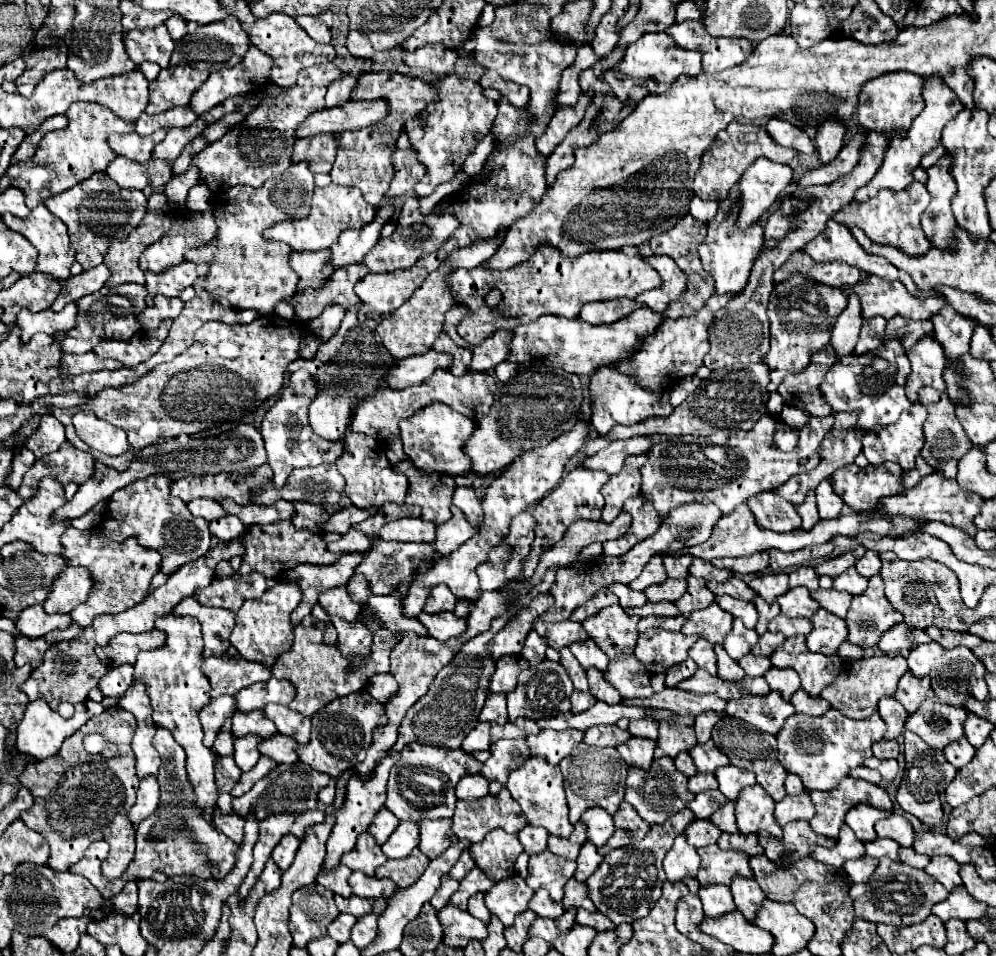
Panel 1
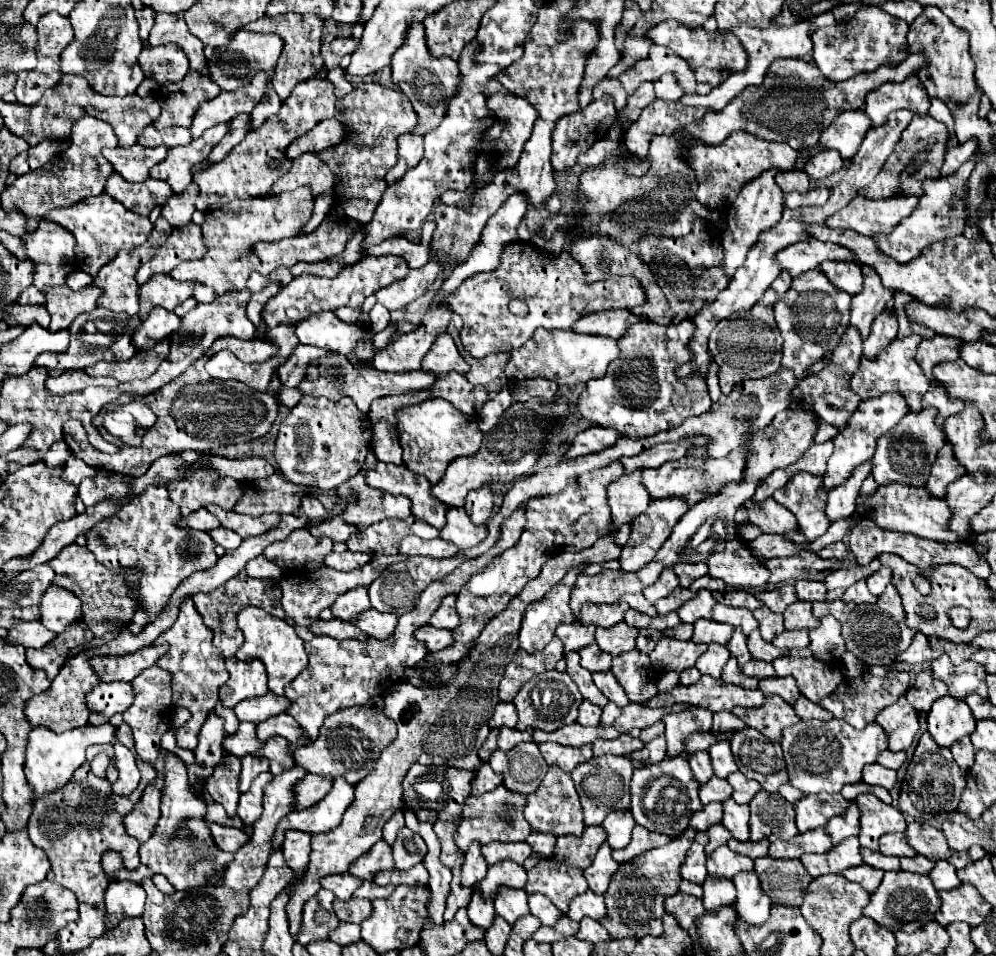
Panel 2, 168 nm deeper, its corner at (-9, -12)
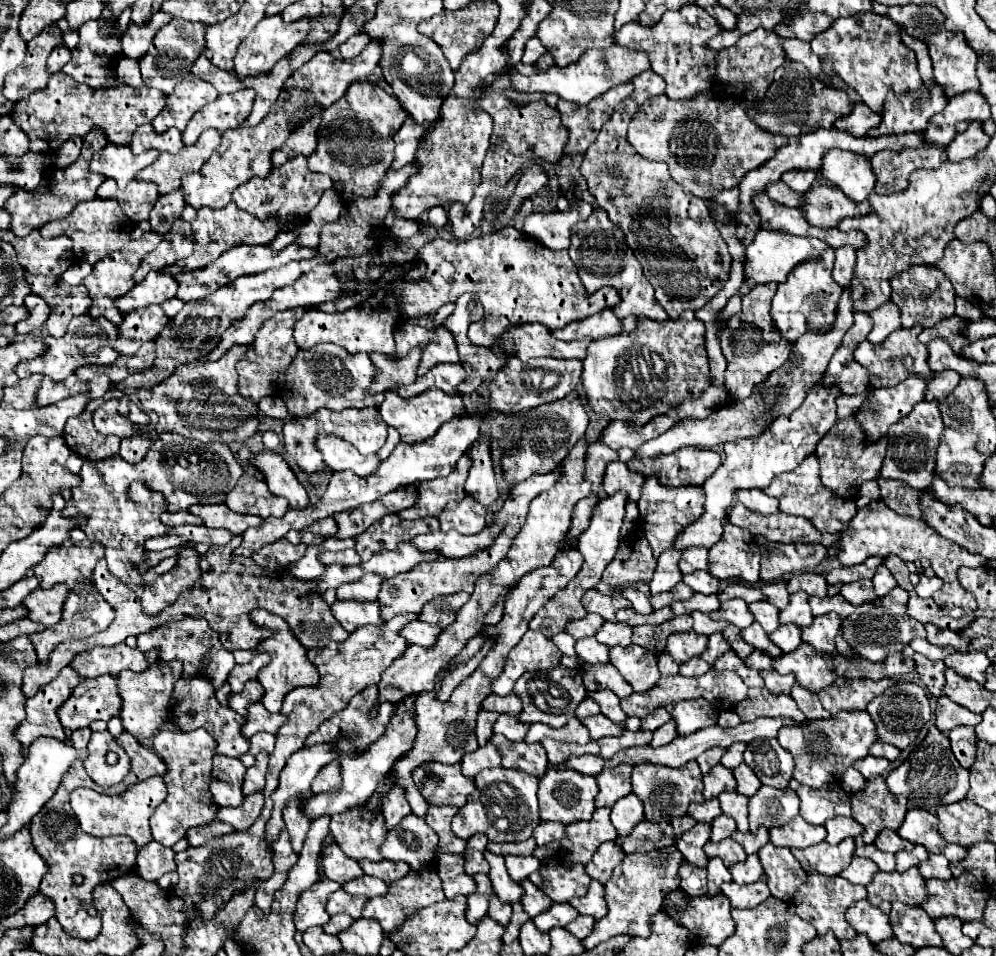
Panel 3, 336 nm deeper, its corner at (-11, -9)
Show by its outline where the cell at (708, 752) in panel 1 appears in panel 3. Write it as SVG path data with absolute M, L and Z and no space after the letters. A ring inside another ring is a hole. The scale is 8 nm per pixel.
M735 743L735 745L731 745L731 747L725 751L721 763L723 763L725 767L729 767L729 769L735 769L737 765L743 763L743 751L745 751L745 749L747 749L747 743Z

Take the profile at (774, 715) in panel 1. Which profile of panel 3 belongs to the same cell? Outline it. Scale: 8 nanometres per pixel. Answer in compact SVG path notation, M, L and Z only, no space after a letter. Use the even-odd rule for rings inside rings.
M751 687L747 699L739 701L735 707L735 713L741 717L741 721L755 721L757 717L789 717L795 721L805 719L793 697L773 695L765 687Z

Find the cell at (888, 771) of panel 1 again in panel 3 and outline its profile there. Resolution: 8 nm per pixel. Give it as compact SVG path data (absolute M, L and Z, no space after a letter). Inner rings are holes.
M867 755L867 757L863 757L863 759L859 759L859 761L855 761L855 765L853 765L865 779L869 779L869 777L875 777L875 775L887 775L889 773L889 767L891 767L891 763L885 759L885 757L873 757L873 755Z

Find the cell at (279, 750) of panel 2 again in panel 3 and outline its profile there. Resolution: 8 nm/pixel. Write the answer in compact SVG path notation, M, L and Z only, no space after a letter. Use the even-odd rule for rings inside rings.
M257 733L249 739L249 753L251 755L257 755L259 751L271 753L273 747L275 747L275 735L271 735L271 733Z

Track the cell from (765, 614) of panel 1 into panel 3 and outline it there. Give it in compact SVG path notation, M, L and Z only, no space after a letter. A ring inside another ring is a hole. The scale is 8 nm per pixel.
M759 601L759 603L751 603L749 611L753 613L755 621L765 629L765 633L771 633L779 627L779 609L767 601Z

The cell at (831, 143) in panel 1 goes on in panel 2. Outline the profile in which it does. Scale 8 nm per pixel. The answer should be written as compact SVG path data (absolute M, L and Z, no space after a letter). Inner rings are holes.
M841 112L829 128L823 130L819 144L823 148L837 150L843 160L849 160L857 154L857 148L861 146L861 140L865 138L865 132L869 130L869 120L865 120L865 112Z

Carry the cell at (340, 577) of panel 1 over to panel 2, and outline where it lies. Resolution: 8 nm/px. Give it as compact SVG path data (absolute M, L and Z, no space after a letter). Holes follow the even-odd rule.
M397 554L395 558L387 556L387 558L369 560L369 564L361 566L357 570L351 570L351 572L339 572L339 570L331 570L331 568L319 568L315 572L305 572L305 574L299 574L299 576L293 576L293 578L283 578L281 580L281 592L283 592L281 604L283 604L283 610L287 612L287 618L291 618L297 626L309 628L319 618L319 612L325 610L325 608L329 608L337 600L337 596L341 596L343 592L353 590L357 586L369 586L389 564L399 562L399 560L405 560L405 558L401 554Z

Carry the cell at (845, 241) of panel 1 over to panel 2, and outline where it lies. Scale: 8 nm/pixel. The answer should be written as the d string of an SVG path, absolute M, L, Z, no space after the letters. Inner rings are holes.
M815 238L783 248L777 254L777 260L779 260L781 268L791 272L793 278L799 276L801 272L807 272L809 268L817 268L823 260L839 260L839 262L849 262L849 264L861 264L849 248L833 244L833 242L821 242L821 240L815 240Z

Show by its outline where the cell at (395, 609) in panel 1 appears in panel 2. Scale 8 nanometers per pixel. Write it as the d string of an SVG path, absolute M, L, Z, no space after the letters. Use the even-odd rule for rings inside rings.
M375 608L365 610L361 616L357 616L357 620L351 620L359 630L363 630L367 636L377 638L377 640L387 640L389 636L393 636L395 624L397 624L397 616L391 612L379 612Z

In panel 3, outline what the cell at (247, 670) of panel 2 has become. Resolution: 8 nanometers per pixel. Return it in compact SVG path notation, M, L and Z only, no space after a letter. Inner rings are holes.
M261 653L261 655L255 655L249 663L245 663L245 665L235 665L235 669L229 673L229 685L231 685L231 691L233 693L239 693L239 689L243 689L243 685L247 683L247 681L251 681L251 679L255 679L257 677L257 673L259 673L259 669L263 667L263 665L267 665L267 661L269 661L269 655L267 653Z

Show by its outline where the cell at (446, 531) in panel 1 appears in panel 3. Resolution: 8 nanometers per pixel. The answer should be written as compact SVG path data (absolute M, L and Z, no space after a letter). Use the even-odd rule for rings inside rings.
M467 495L463 501L447 503L437 519L439 519L441 531L455 529L463 535L475 535L479 533L479 529L483 529L485 515L487 515L487 509Z

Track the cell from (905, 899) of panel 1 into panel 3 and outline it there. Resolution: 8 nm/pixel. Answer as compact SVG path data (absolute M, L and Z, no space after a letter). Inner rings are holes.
M917 867L907 869L905 873L885 873L877 871L873 875L873 881L867 885L867 899L873 905L881 905L883 901L895 903L901 901L905 905L923 905L927 899L925 879L921 877Z

